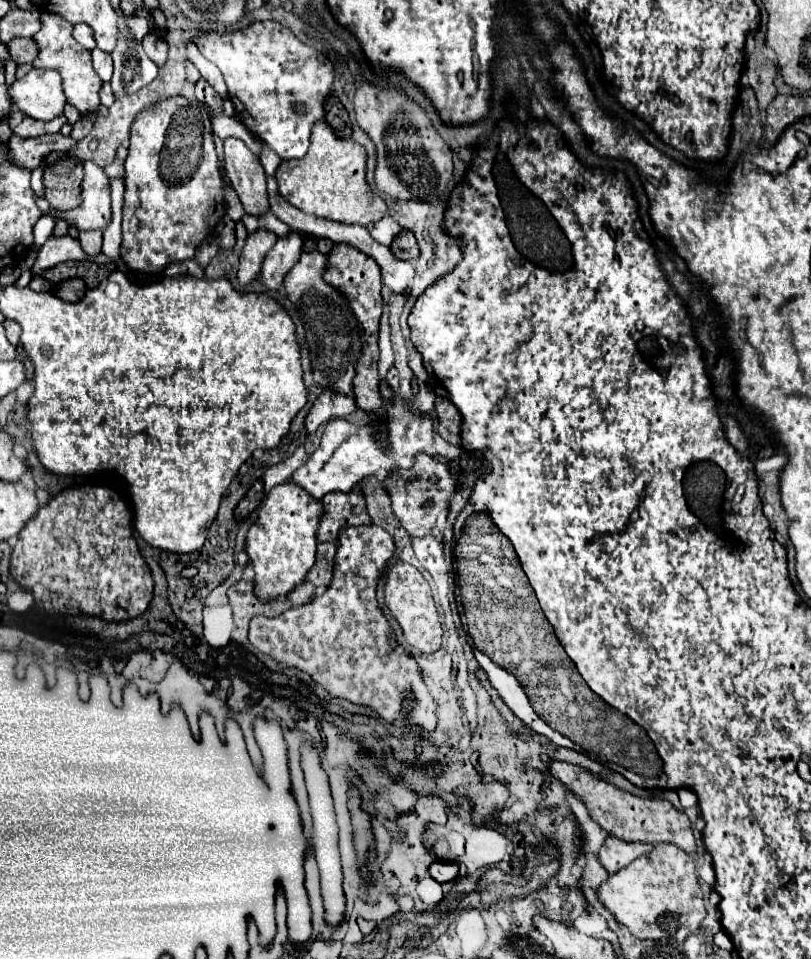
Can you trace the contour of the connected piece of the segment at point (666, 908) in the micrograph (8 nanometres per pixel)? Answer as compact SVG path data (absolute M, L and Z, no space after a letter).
M659 843L655 849L631 865L623 867L615 875L609 877L599 887L599 899L603 905L615 915L615 919L629 927L629 931L639 939L653 939L653 941L685 941L695 929L699 929L701 921L705 919L705 905L703 905L703 891L699 887L695 859L687 855L683 849L671 843Z

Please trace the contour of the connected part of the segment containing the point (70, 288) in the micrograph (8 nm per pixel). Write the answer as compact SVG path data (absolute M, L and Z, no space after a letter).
M79 277L67 279L67 281L59 283L59 285L55 285L51 289L51 293L61 297L63 301L79 301L85 295L85 281L79 279Z

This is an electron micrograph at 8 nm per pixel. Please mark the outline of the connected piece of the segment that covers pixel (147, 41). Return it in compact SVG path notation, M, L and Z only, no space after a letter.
M149 33L149 35L143 39L143 49L147 51L147 55L149 55L159 67L163 67L165 59L167 59L167 41L165 41L163 37Z

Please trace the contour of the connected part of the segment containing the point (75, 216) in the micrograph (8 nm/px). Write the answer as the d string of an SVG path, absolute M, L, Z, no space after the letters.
M85 161L85 177L83 177L83 203L81 207L73 211L47 211L49 215L63 217L67 223L75 225L79 231L89 231L89 229L103 229L111 221L111 179L105 175L105 171L95 165Z

